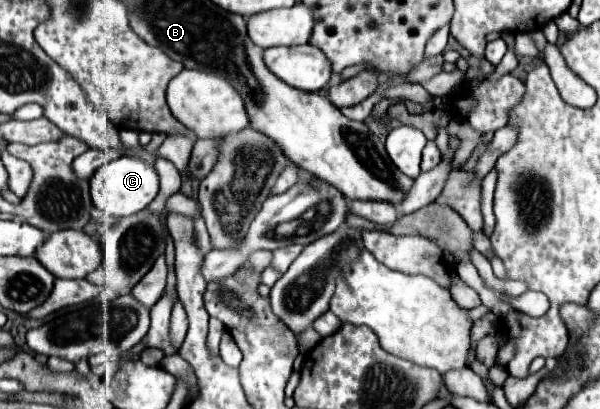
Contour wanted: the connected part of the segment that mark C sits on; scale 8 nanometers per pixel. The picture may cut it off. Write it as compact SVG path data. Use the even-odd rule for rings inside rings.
M121 156L101 166L97 174L93 174L89 184L91 184L93 204L97 206L97 210L101 214L115 216L115 218L123 218L123 216L141 212L143 208L147 208L153 202L153 198L159 192L159 176L155 168L137 156Z

